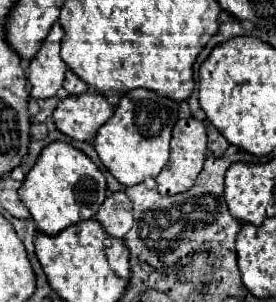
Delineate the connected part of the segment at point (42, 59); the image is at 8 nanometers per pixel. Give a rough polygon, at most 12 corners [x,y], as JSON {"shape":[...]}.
{"shape":[[53,25],[29,63],[33,99],[59,95],[67,63],[63,29]]}

